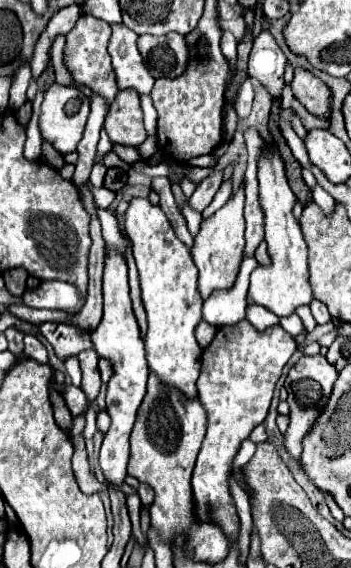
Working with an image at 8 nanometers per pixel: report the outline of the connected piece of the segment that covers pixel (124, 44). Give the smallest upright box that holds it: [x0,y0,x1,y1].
[109,23,155,93]

